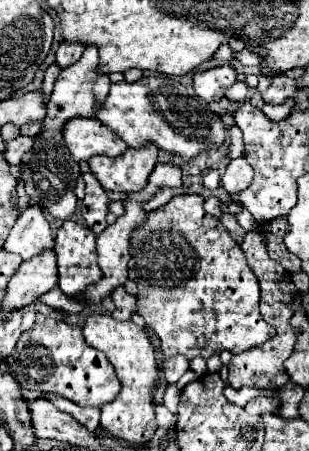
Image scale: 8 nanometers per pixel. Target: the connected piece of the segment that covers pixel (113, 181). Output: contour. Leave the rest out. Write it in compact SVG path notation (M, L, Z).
M145 143L139 149L127 147L119 157L95 155L89 159L91 173L107 191L137 191L143 189L151 169L157 163L157 147Z

